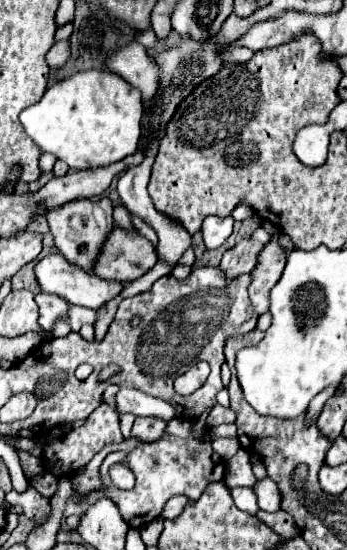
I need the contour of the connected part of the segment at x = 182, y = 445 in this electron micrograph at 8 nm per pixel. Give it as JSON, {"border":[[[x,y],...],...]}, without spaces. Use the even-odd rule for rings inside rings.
{"border":[[[161,437],[153,443],[143,443],[139,445],[135,451],[131,453],[125,453],[125,451],[115,451],[115,453],[109,453],[105,457],[105,461],[101,463],[101,489],[97,491],[91,491],[87,495],[81,495],[89,505],[97,503],[99,499],[107,497],[115,503],[115,507],[121,511],[123,519],[129,523],[129,527],[133,529],[141,529],[145,525],[149,525],[153,519],[161,517],[161,511],[165,507],[165,503],[173,497],[173,495],[187,495],[191,499],[199,499],[203,489],[209,485],[213,480],[213,471],[216,464],[213,461],[214,451],[209,445],[208,441],[201,441],[199,447],[193,447],[191,441],[187,439],[177,439],[177,437]],[[119,461],[129,461],[133,473],[135,473],[135,487],[129,489],[129,491],[121,491],[117,487],[111,487],[111,481],[109,481],[109,475],[107,475],[107,469],[113,465],[113,463],[119,463]]]}

